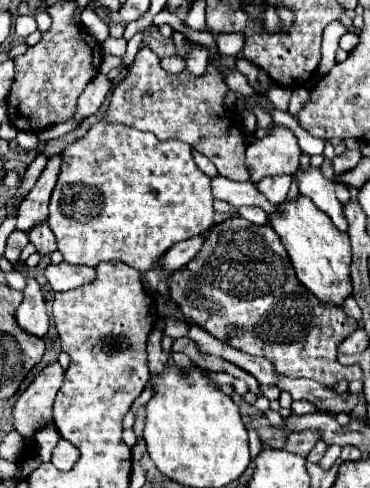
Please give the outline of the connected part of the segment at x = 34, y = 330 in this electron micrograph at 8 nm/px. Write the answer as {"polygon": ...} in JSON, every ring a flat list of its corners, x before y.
{"polygon":[[28,277,28,285,24,289,24,301,20,303,20,307,16,309,16,321,20,323,20,327,36,337,44,337,50,329,50,319,46,313,46,305,44,305,44,297,42,291,36,283,36,279]]}

